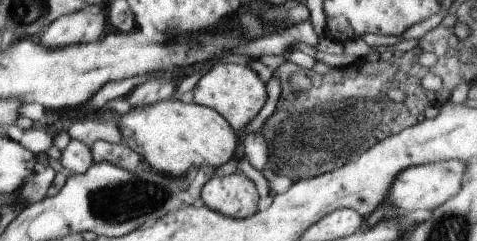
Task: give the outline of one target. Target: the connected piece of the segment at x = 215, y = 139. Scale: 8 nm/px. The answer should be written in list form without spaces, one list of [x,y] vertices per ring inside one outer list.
[[[163,100],[139,107],[135,105],[117,121],[123,143],[149,163],[151,167],[184,182],[190,168],[211,166],[214,169],[233,161],[239,145],[240,133],[214,109],[193,101]]]

